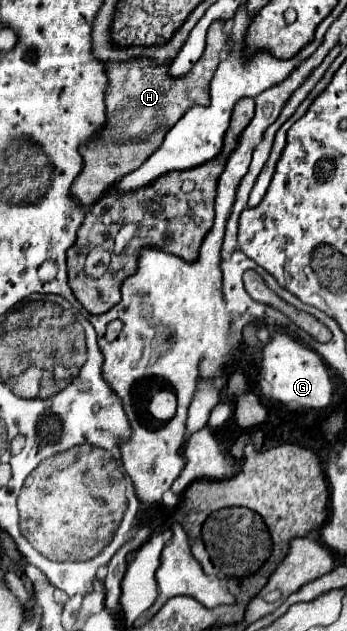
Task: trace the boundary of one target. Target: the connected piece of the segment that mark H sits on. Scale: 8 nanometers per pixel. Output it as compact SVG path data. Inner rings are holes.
M215 21L207 33L207 47L203 57L193 65L193 69L183 79L171 79L167 75L169 65L157 65L149 59L135 59L127 63L107 65L107 125L101 137L83 145L79 151L83 155L83 171L71 185L71 199L77 207L89 209L99 201L115 183L125 175L139 169L163 143L167 131L181 119L181 115L193 105L209 105L209 83L221 61L221 51L227 47L227 35L223 33L223 23Z

